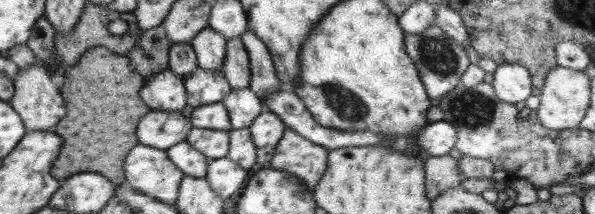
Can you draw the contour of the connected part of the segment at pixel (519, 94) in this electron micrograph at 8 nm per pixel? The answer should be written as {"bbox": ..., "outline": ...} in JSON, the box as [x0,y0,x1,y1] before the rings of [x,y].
{"bbox":[492,63,531,104],"outline":[[[519,63],[498,65],[493,72],[492,86],[501,100],[516,104],[531,94],[531,79],[527,67]]]}

